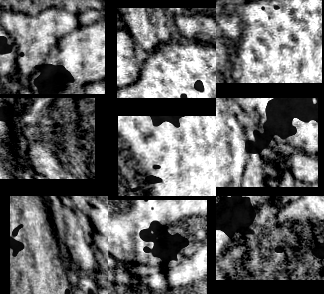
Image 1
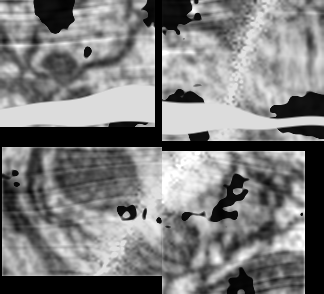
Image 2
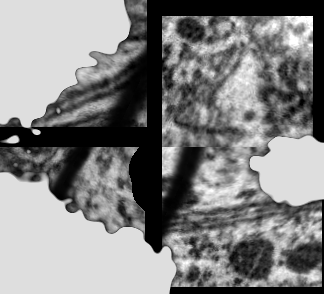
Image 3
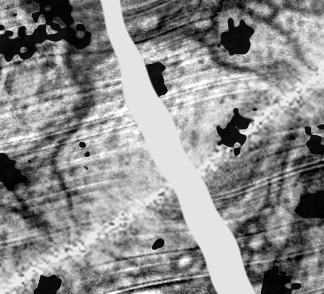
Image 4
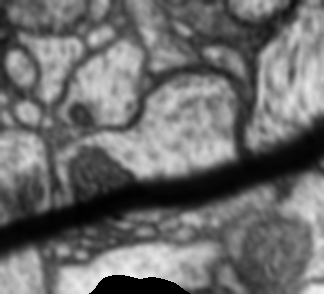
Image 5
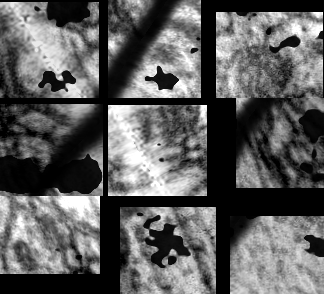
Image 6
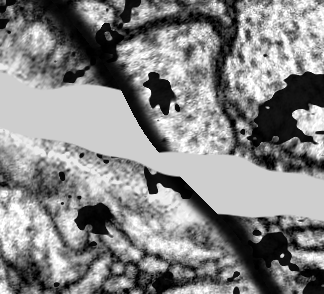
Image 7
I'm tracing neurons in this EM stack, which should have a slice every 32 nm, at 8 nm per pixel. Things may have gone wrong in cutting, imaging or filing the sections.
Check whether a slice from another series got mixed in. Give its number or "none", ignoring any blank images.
3

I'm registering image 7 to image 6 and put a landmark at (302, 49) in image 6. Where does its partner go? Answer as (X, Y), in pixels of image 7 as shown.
(289, 280)

